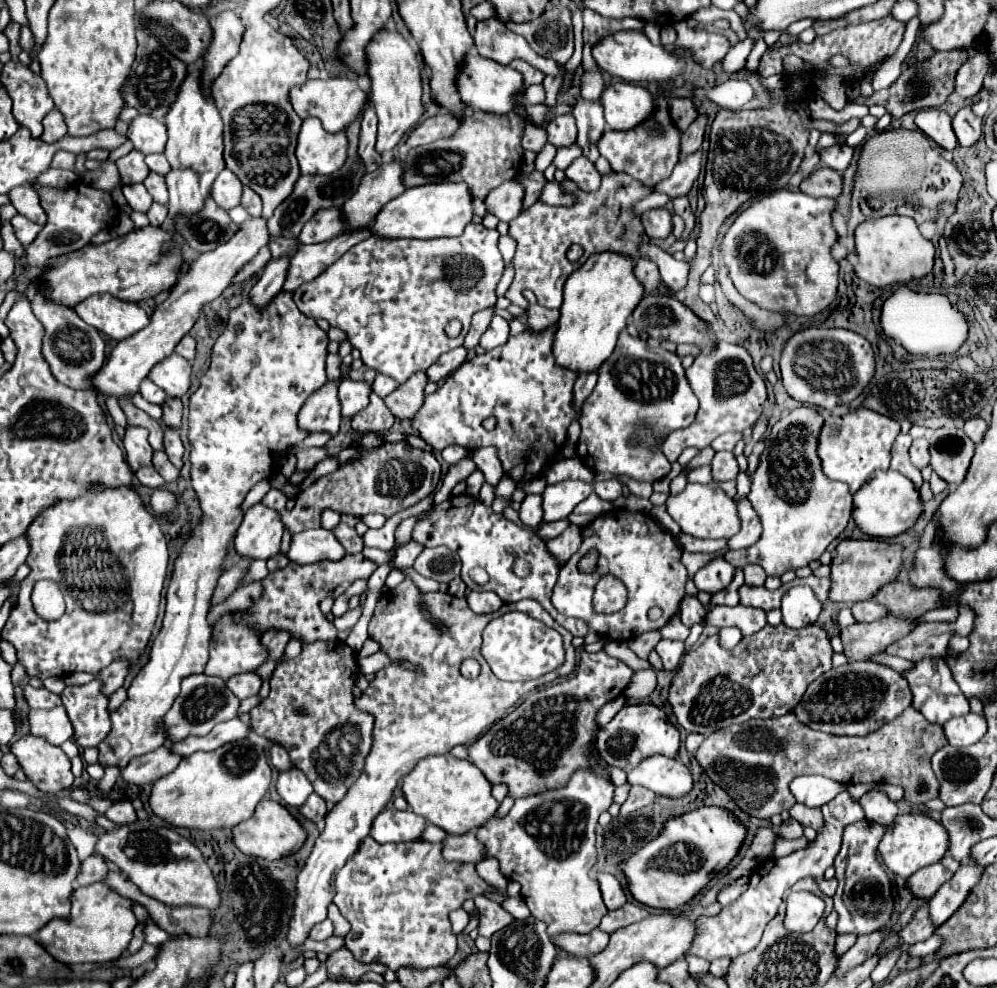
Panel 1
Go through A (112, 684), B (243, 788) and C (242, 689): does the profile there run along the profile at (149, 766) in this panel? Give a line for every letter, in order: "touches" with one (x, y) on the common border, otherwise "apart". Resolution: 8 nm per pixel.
A: apart
B: touches (169, 772)
C: apart

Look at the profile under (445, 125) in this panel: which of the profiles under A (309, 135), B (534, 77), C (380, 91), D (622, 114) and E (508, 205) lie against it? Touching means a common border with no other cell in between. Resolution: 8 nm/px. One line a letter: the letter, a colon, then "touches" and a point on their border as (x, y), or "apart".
A: apart
B: apart
C: touches (413, 128)
D: apart
E: apart

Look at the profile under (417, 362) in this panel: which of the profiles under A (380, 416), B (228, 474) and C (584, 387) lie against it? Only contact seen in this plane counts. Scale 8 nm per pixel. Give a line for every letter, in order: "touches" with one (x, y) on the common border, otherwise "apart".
A: apart
B: touches (300, 310)
C: apart

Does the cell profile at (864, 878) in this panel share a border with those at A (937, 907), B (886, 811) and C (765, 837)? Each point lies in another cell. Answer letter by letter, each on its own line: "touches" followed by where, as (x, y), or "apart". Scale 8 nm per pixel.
A: apart
B: touches (874, 821)
C: apart

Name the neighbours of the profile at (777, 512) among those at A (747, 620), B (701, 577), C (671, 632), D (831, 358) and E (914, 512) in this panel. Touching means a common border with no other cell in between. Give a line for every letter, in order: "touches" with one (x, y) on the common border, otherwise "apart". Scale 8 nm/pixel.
A: apart
B: touches (729, 562)
C: apart
D: touches (811, 407)
E: touches (852, 505)

